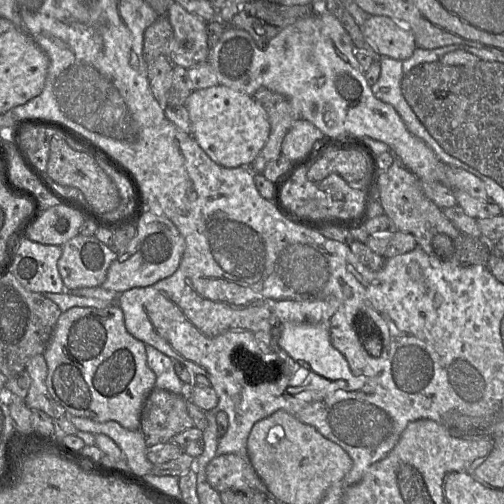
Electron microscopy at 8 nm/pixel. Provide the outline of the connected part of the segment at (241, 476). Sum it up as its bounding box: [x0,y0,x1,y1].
[206,455,267,493]

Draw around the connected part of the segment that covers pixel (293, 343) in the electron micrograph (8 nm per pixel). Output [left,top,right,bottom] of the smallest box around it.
[278,323,364,389]

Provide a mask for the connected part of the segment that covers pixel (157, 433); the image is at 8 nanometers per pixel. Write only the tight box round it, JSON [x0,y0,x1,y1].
[140,388,192,448]

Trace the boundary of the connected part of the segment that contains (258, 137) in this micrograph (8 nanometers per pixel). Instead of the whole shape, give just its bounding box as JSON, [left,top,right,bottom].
[186,86,270,168]

